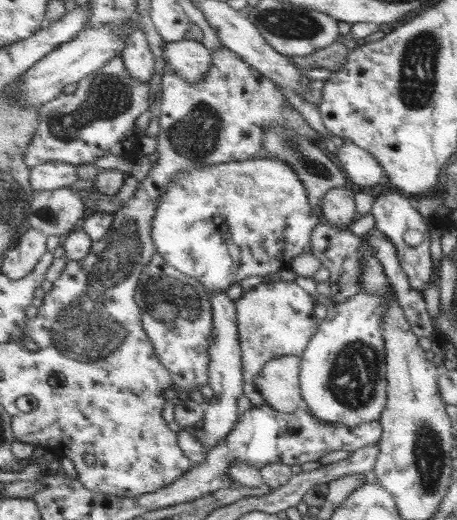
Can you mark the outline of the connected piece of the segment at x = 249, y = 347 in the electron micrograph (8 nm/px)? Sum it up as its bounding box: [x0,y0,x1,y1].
[237,281,321,407]

